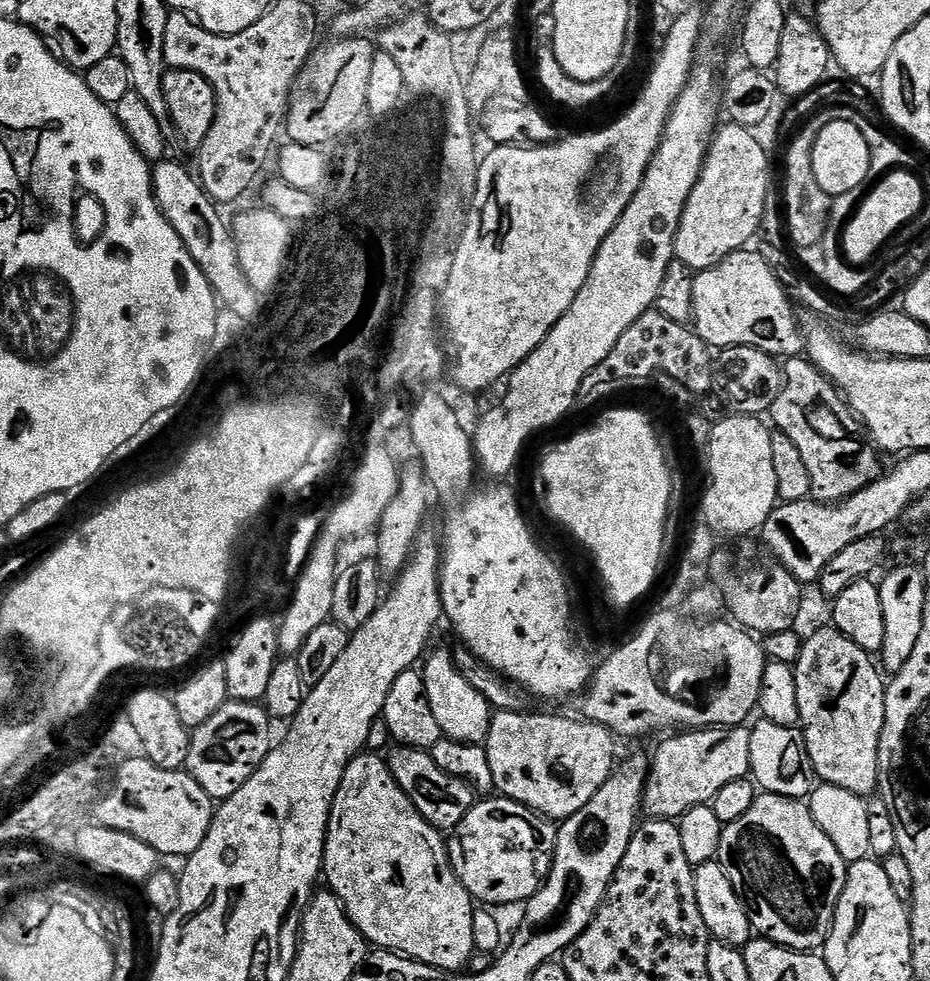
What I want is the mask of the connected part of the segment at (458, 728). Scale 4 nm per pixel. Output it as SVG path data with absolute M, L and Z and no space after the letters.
M436 652L423 661L424 685L426 698L430 702L430 710L434 710L434 718L438 721L441 733L449 740L457 740L463 744L484 744L488 739L488 731L492 725L494 709L491 704L458 674L451 655Z

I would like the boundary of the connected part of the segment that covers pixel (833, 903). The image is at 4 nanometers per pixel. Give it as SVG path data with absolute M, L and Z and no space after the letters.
M757 795L754 806L750 806L742 818L724 826L718 859L734 890L738 890L740 901L746 906L753 933L782 948L793 948L796 952L823 949L828 932L832 929L840 895L846 886L849 863L842 858L842 854L838 854L834 842L822 834L804 800Z

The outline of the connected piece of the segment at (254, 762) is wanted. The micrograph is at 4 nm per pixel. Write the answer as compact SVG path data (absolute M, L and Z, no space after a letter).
M226 703L191 733L189 757L184 768L192 775L194 782L198 782L198 786L212 796L213 801L226 801L246 786L248 779L272 751L272 727L273 721L259 703Z

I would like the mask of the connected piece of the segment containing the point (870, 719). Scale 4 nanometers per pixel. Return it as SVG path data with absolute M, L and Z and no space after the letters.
M819 627L812 637L801 643L799 658L794 665L795 685L798 686L799 725L815 777L821 783L840 786L852 794L868 798L879 787L877 750L880 748L882 726L885 725L886 682L869 653L850 642L835 627L827 627Z

